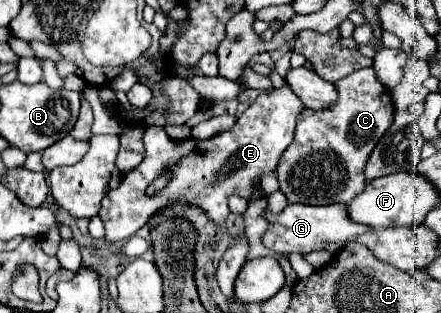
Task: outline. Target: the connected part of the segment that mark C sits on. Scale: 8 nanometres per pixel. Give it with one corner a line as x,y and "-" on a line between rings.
372,67
358,69
336,81
338,103
326,111
306,109
298,117
296,137
284,151
276,177
288,203
332,205
348,203
366,187
366,161
394,121
394,103
390,91
378,81

